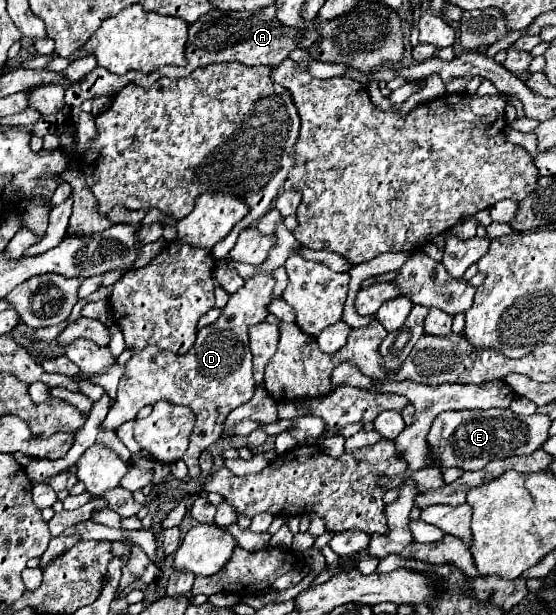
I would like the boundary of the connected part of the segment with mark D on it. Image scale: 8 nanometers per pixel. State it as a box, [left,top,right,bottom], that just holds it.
[101,273,275,481]

